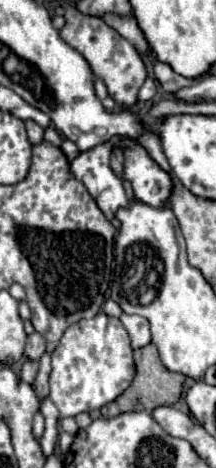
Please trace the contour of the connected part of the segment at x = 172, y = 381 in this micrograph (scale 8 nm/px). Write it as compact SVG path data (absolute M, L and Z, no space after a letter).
M149 343L147 347L135 349L135 367L137 367L137 373L135 373L131 387L127 387L127 391L123 391L123 395L119 395L119 399L115 399L107 405L107 413L105 413L105 407L101 409L103 417L115 417L115 415L121 415L127 411L141 411L141 409L153 411L155 407L161 407L161 405L173 405L179 399L185 377L181 373L173 373L173 371L167 371L167 367L163 367L157 347L153 343Z

